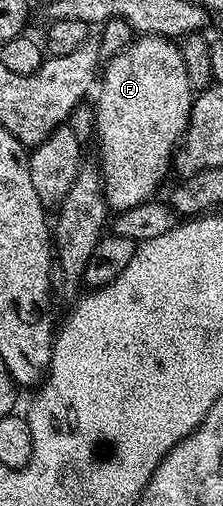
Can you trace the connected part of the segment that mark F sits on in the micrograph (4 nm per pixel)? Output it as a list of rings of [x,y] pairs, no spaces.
[[[135,36],[127,49],[109,58],[105,65],[97,86],[96,142],[98,141],[98,153],[102,156],[102,190],[107,206],[111,210],[121,211],[151,200],[156,194],[154,192],[161,187],[166,172],[172,169],[176,150],[186,136],[186,125],[190,121],[190,107],[194,103],[195,94],[188,83],[188,71],[184,71],[182,50],[168,37]]]

